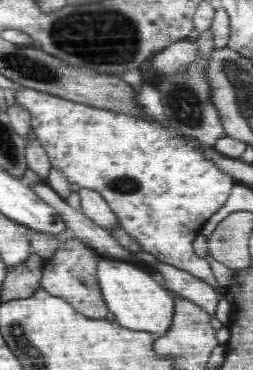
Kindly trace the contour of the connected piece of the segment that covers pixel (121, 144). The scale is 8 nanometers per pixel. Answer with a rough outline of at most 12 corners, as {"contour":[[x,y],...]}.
{"contour":[[21,87],[52,168],[160,262],[211,284],[192,241],[235,182],[168,122]]}

